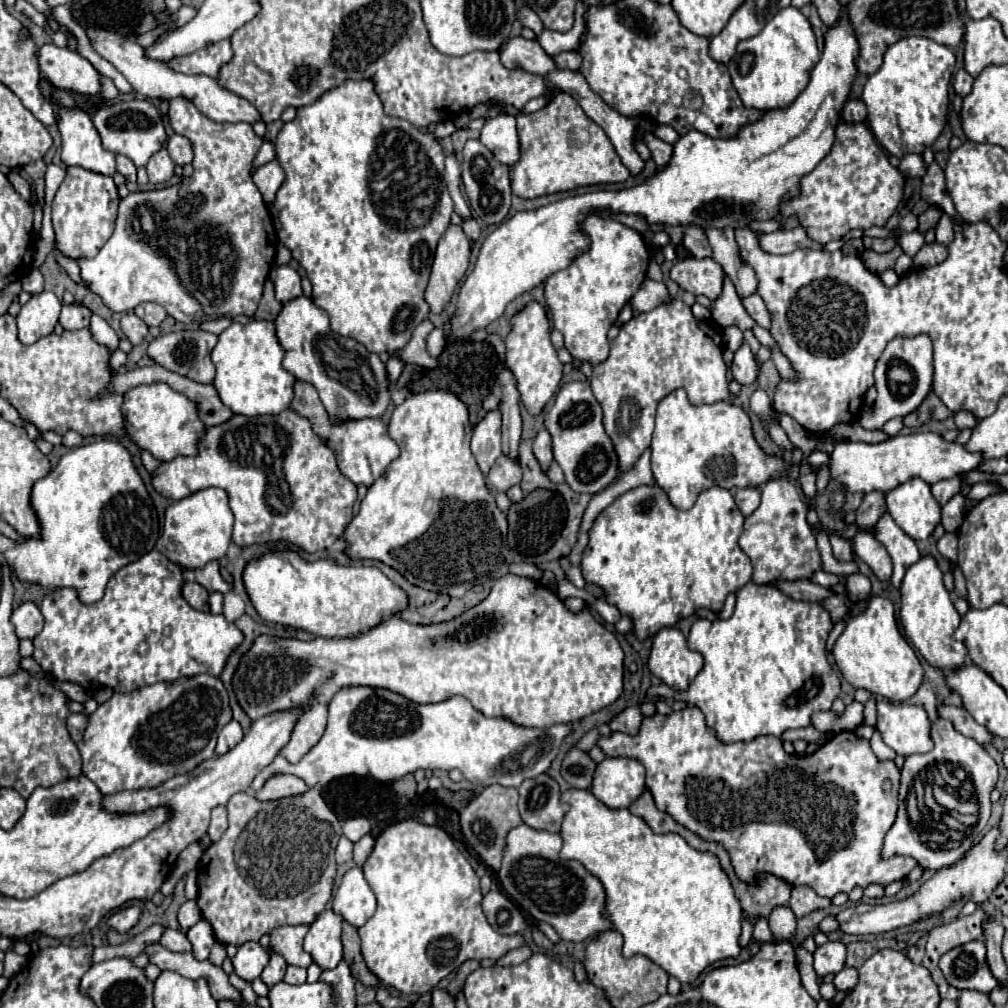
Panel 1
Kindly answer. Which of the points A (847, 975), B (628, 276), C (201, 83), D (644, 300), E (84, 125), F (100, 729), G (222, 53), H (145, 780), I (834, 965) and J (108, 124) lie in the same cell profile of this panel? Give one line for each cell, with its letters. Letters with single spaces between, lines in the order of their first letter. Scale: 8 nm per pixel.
A
B
C
D
E
F H
G
I
J

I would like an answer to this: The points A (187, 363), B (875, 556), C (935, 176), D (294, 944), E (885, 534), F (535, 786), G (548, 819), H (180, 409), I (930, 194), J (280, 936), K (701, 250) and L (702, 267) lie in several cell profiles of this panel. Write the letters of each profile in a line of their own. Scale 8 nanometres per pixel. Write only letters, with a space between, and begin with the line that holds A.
A
B
C I
D J
E
F G
H
K
L

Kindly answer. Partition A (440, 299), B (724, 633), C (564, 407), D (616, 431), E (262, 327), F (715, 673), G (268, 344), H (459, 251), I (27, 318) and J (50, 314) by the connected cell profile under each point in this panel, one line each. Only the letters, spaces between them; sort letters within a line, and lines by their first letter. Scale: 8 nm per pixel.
A H
B F
C
D
E G
I J

